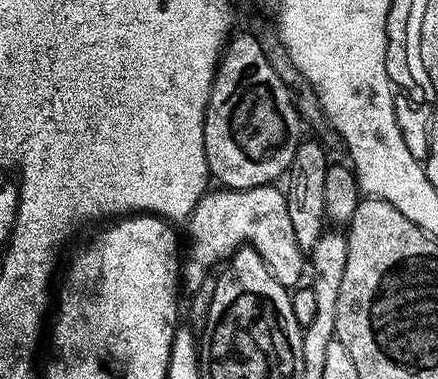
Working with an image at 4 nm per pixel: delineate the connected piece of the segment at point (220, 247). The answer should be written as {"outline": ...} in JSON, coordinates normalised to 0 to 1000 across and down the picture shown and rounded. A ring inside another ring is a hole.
{"outline":[[[621,485],[587,496],[502,491],[491,501],[495,507],[468,504],[425,583],[429,644],[425,633],[425,673],[416,686],[418,757],[432,773],[445,770],[461,739],[493,707],[491,697],[509,699],[546,654],[564,649],[589,660],[646,760],[674,763],[692,741],[685,736],[699,728],[699,670],[680,649],[680,628],[671,628],[651,509]]]}

